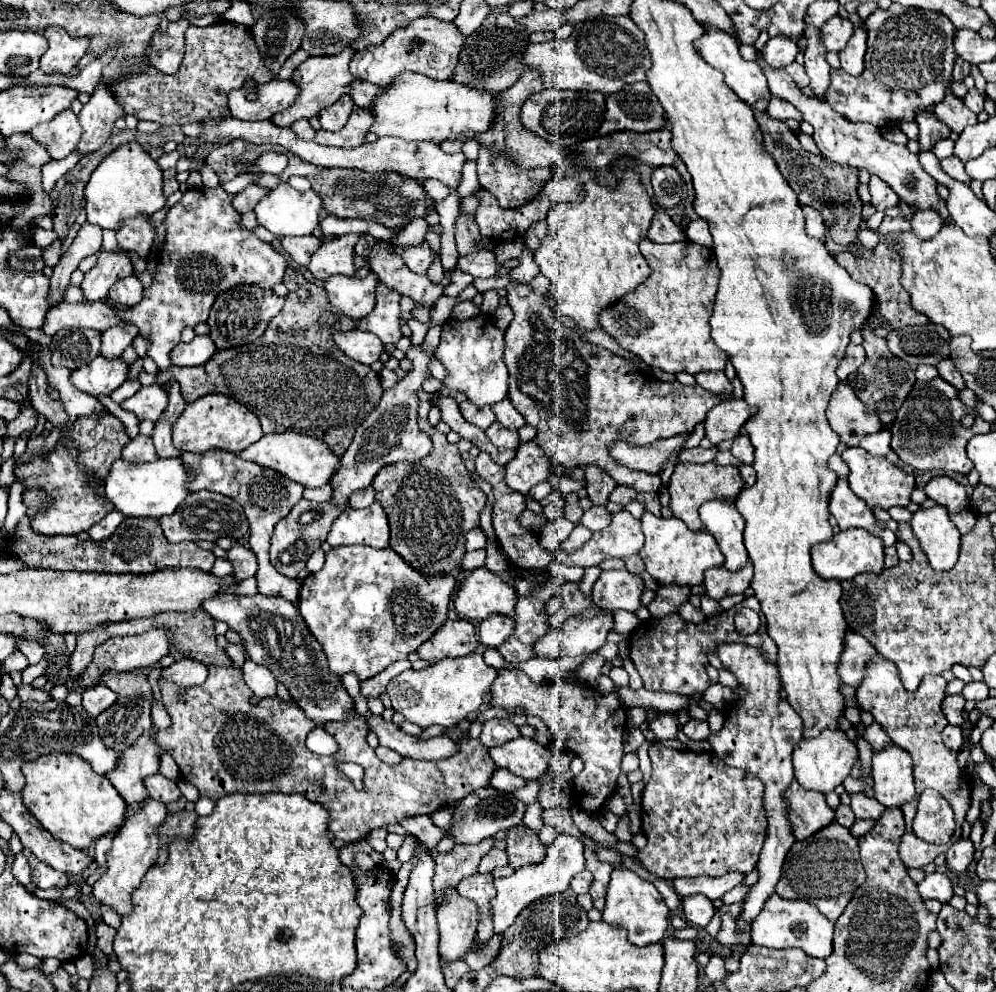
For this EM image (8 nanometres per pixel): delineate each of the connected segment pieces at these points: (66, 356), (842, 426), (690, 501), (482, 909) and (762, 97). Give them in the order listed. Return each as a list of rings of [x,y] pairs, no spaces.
[[[63,328],[53,336],[53,364],[77,370],[89,364],[101,348],[101,334],[91,328]]]
[[[841,382],[827,406],[827,420],[847,446],[857,446],[867,434],[875,434],[883,428],[879,416],[865,408],[855,392]]]
[[[715,462],[707,464],[677,464],[675,472],[669,480],[669,494],[671,494],[671,512],[675,518],[681,518],[691,530],[705,530],[705,524],[699,518],[699,508],[707,500],[735,500],[745,486],[739,470],[735,466],[719,466]]]
[[[475,872],[467,878],[461,878],[457,884],[457,892],[461,892],[461,896],[477,902],[477,906],[479,906],[477,936],[479,936],[479,942],[485,944],[493,936],[493,926],[489,922],[489,900],[495,894],[495,886],[493,886],[491,874]]]
[[[705,28],[705,34],[701,36],[701,40],[695,42],[699,54],[703,56],[703,60],[707,64],[711,64],[713,68],[721,70],[725,74],[725,84],[743,100],[747,102],[753,110],[759,110],[759,112],[765,112],[769,100],[771,100],[771,94],[769,94],[769,88],[767,88],[767,82],[765,82],[765,76],[761,72],[761,68],[757,66],[757,62],[745,62],[739,54],[739,44],[735,38],[731,38],[729,34],[725,32],[719,32],[715,28]]]

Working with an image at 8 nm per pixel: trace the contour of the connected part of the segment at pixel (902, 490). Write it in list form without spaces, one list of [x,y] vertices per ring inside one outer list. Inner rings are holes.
[[[847,448],[841,458],[845,460],[845,464],[849,466],[851,474],[849,474],[849,486],[851,490],[861,498],[865,500],[871,508],[875,504],[883,506],[885,510],[889,510],[891,506],[907,506],[911,500],[911,492],[915,488],[915,476],[913,472],[907,472],[905,468],[889,462],[887,458],[881,458],[881,456],[873,456],[873,454],[867,454],[863,448]]]

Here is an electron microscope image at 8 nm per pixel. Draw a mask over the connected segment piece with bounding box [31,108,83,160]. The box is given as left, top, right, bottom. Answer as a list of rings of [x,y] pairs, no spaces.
[[[67,108],[59,112],[51,122],[35,126],[31,134],[33,138],[37,138],[37,142],[47,146],[53,160],[63,160],[79,144],[83,128],[73,110]]]

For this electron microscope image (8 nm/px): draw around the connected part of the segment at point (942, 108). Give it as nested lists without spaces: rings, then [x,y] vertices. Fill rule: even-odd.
[[[947,94],[939,104],[935,104],[935,116],[957,134],[961,134],[967,126],[977,124],[977,116],[953,94]]]

